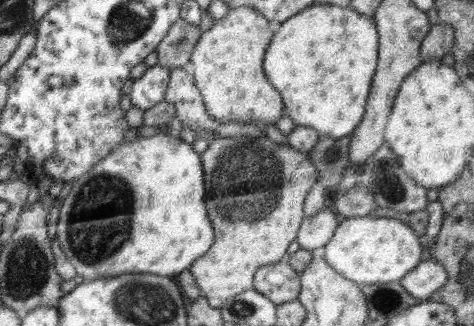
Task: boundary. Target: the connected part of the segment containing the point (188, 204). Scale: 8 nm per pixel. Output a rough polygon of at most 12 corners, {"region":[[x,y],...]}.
{"region":[[163,132],[77,178],[57,242],[86,281],[208,252],[201,156]]}

